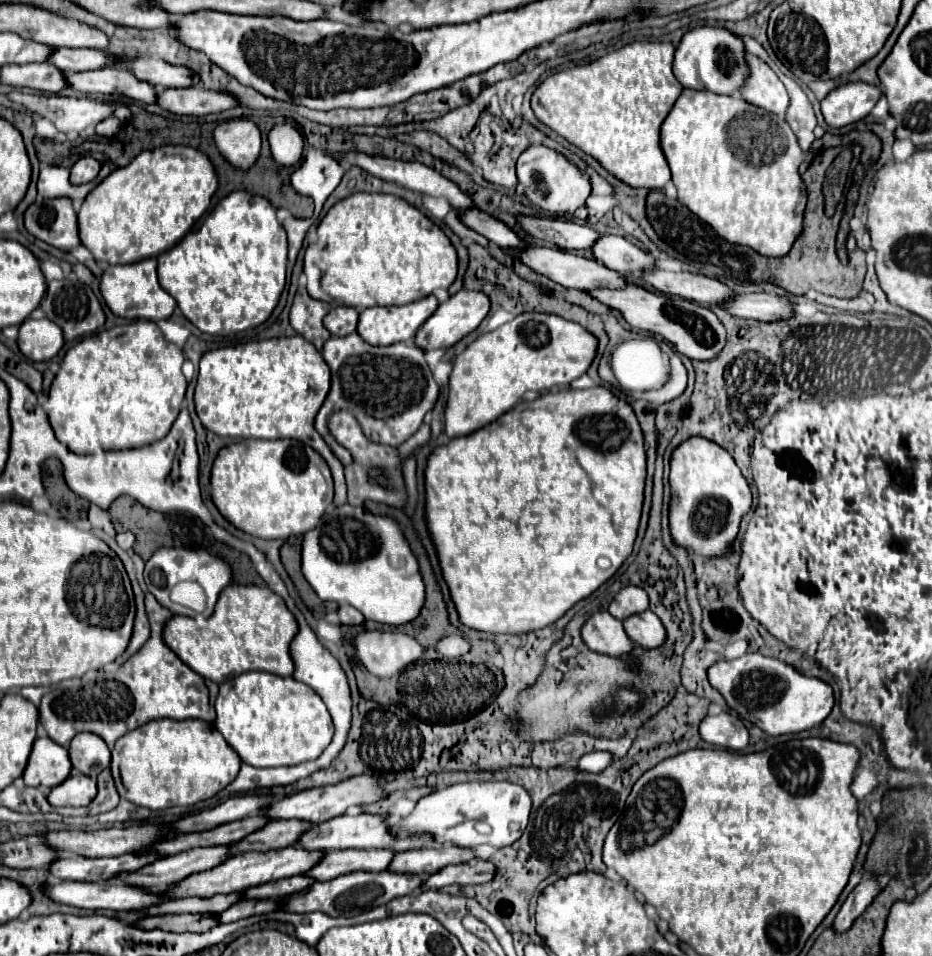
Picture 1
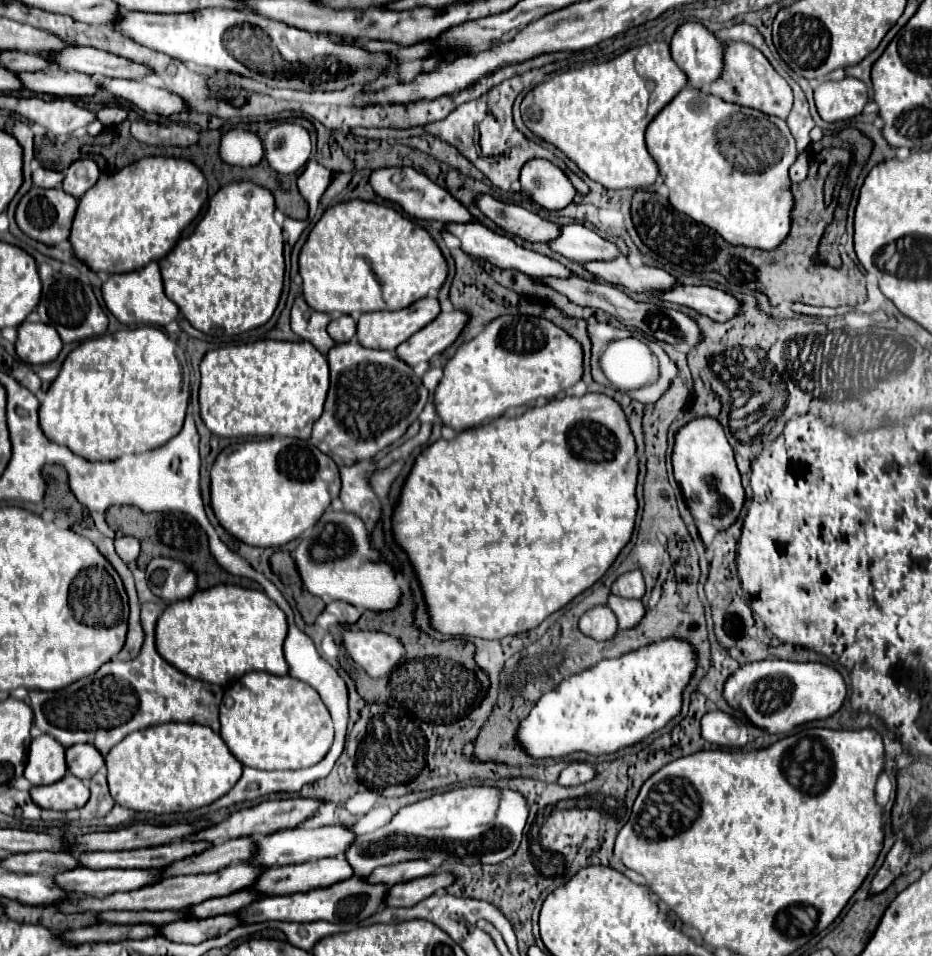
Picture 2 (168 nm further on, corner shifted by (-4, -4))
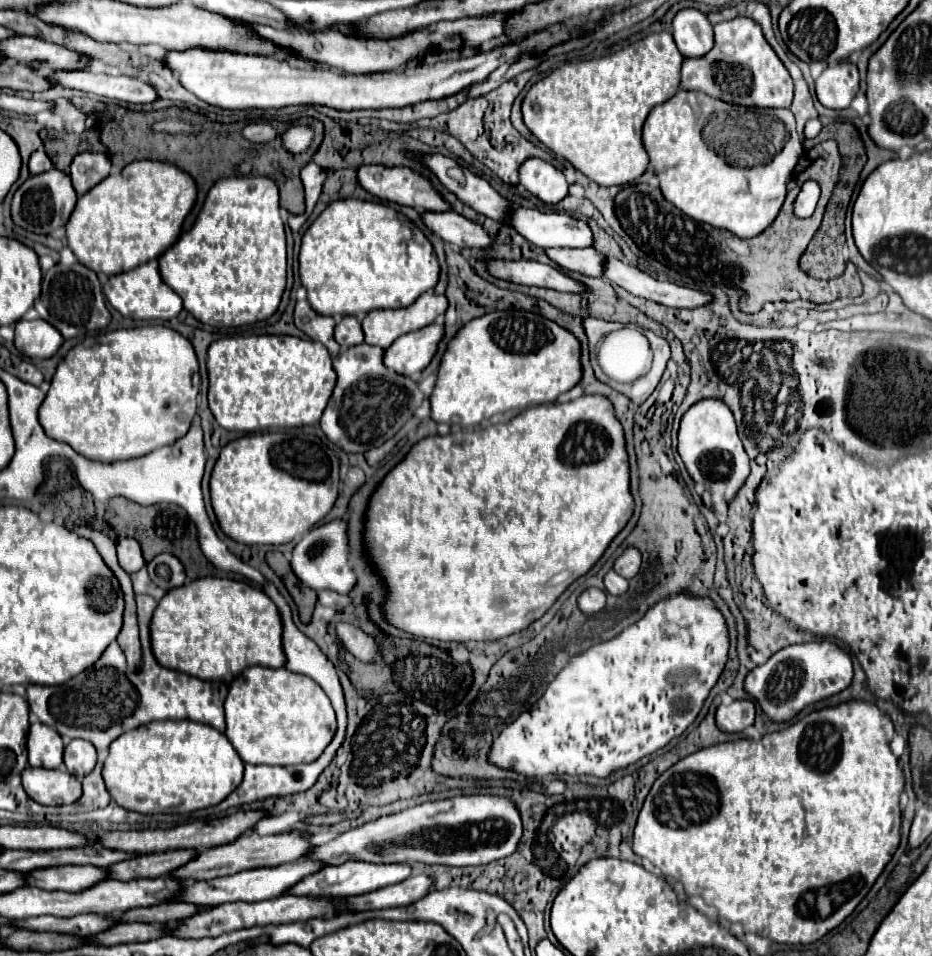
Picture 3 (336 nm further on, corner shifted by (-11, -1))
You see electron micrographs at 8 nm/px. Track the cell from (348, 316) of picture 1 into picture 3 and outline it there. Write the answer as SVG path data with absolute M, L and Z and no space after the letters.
M343 316L341 322L335 326L335 340L341 344L341 348L361 344L363 342L361 322L355 316Z

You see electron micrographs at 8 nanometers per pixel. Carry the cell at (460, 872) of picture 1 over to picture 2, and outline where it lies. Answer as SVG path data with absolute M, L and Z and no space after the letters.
M440 871L440 873L426 875L426 877L418 877L414 881L392 885L386 891L384 905L388 905L388 907L410 907L410 905L416 905L418 901L430 897L434 891L446 889L448 885L452 885L452 881L454 881L452 873Z

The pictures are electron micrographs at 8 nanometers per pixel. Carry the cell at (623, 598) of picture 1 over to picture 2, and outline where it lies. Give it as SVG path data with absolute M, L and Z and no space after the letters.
M634 569L628 571L624 575L620 575L614 583L612 583L612 593L614 595L622 595L628 599L640 599L644 595L644 579L642 579L642 571Z

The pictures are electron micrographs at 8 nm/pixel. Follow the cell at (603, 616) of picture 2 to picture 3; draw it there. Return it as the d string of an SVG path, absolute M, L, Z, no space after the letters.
M589 588L589 590L585 590L579 598L577 598L577 602L579 602L579 608L581 608L581 612L583 614L597 614L597 612L601 612L603 608L605 608L605 592L603 590L599 590L599 588Z

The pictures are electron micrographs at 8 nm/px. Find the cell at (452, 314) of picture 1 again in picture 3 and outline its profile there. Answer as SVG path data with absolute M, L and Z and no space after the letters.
M433 322L433 326L425 326L425 330L415 330L413 334L405 334L405 338L397 338L397 342L385 350L385 366L391 366L397 374L409 376L421 372L433 360L443 336L445 324Z

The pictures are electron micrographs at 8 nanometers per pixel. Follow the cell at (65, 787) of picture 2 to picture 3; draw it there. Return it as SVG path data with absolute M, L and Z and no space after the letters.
M37 770L23 772L23 788L35 802L43 806L73 804L81 798L81 782L67 770Z

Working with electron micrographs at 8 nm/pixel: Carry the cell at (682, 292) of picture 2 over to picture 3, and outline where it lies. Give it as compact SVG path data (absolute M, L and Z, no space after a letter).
M617 258L607 260L605 276L631 292L633 296L671 306L671 308L697 308L707 306L713 300L713 294L693 290L687 286L679 286L675 282L661 282L647 272L641 272L635 266L629 266Z

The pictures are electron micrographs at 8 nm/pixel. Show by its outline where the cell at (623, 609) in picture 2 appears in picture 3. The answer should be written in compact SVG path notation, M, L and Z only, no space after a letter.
M611 570L611 572L605 576L605 588L607 588L607 592L613 594L613 596L623 596L623 594L629 590L629 582Z

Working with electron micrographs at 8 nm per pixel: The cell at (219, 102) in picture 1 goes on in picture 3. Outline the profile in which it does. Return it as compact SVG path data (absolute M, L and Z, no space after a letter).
M79 70L79 72L61 72L53 74L53 82L83 90L83 92L93 92L97 96L105 98L115 98L115 100L125 100L131 104L149 104L159 100L159 94L155 88L143 80L127 78L127 76L105 76L105 74L93 74L89 70Z

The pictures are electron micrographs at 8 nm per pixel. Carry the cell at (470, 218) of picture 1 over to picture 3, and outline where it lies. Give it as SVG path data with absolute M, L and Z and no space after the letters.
M361 166L357 172L357 178L361 182L361 186L387 202L395 202L399 206L409 206L415 210L423 210L423 212L445 212L451 210L449 202L443 198L443 194L431 184L431 180L407 166L395 166L395 168L387 168L387 166Z

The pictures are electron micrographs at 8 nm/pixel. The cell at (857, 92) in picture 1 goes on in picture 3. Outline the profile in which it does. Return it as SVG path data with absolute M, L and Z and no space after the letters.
M839 62L837 66L825 68L815 80L815 92L819 102L831 110L849 108L859 92L859 72L857 66Z

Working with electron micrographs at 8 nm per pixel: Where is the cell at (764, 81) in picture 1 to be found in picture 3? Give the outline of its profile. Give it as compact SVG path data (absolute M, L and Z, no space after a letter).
M735 18L715 26L715 46L705 58L683 60L681 88L699 90L729 104L755 108L789 108L793 100L793 80L767 44L761 26L751 18Z

